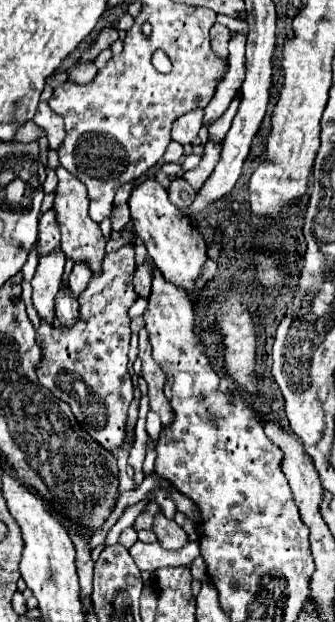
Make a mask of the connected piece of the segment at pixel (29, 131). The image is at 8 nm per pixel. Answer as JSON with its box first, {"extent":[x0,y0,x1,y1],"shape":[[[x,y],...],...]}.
{"extent":[16,120,49,168],"shape":[[[30,120],[28,124],[20,126],[20,130],[16,132],[16,140],[18,140],[18,142],[32,142],[32,138],[39,140],[40,161],[48,168],[47,153],[49,144],[46,133]]]}

